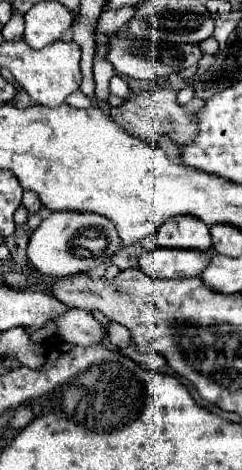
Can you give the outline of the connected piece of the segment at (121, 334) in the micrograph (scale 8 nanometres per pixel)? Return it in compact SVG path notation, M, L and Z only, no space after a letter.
M109 323L107 325L107 337L109 337L109 341L111 341L111 345L113 347L117 347L117 349L125 349L125 347L129 347L129 343L131 343L131 333L129 333L129 329L125 329L123 325L117 325L117 323Z

